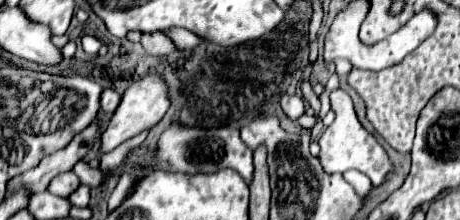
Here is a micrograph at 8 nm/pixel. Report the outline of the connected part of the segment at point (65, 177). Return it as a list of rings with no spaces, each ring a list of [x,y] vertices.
[[[65,172],[65,174],[59,174],[59,176],[55,176],[53,180],[51,180],[51,184],[49,184],[49,192],[51,194],[55,194],[55,196],[63,196],[63,198],[67,198],[69,194],[73,194],[77,188],[79,188],[79,178],[75,176],[75,172]]]

